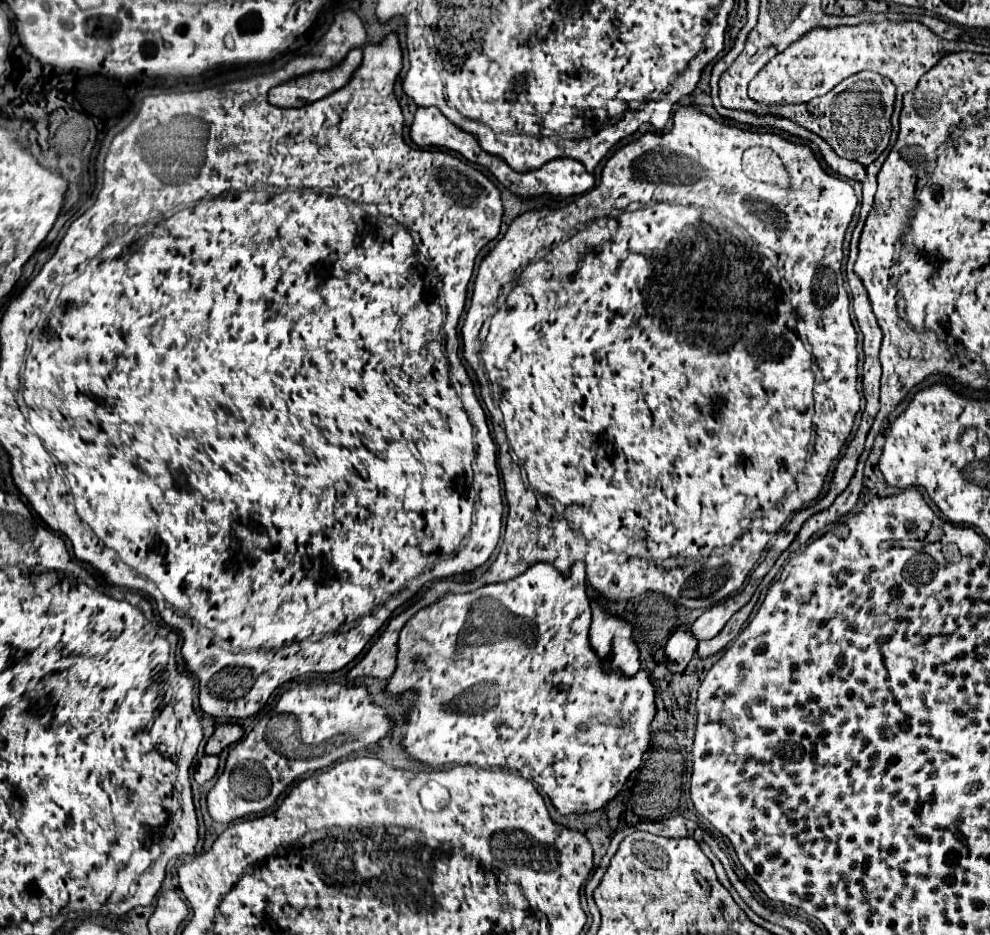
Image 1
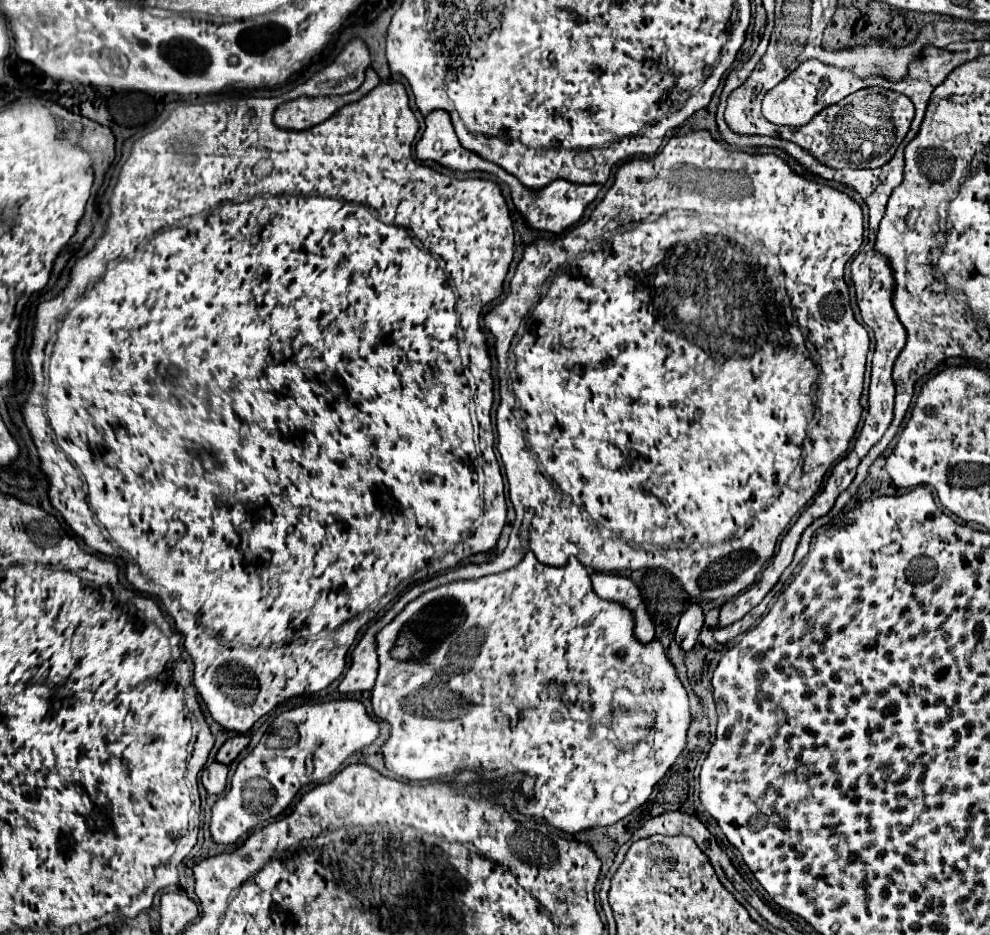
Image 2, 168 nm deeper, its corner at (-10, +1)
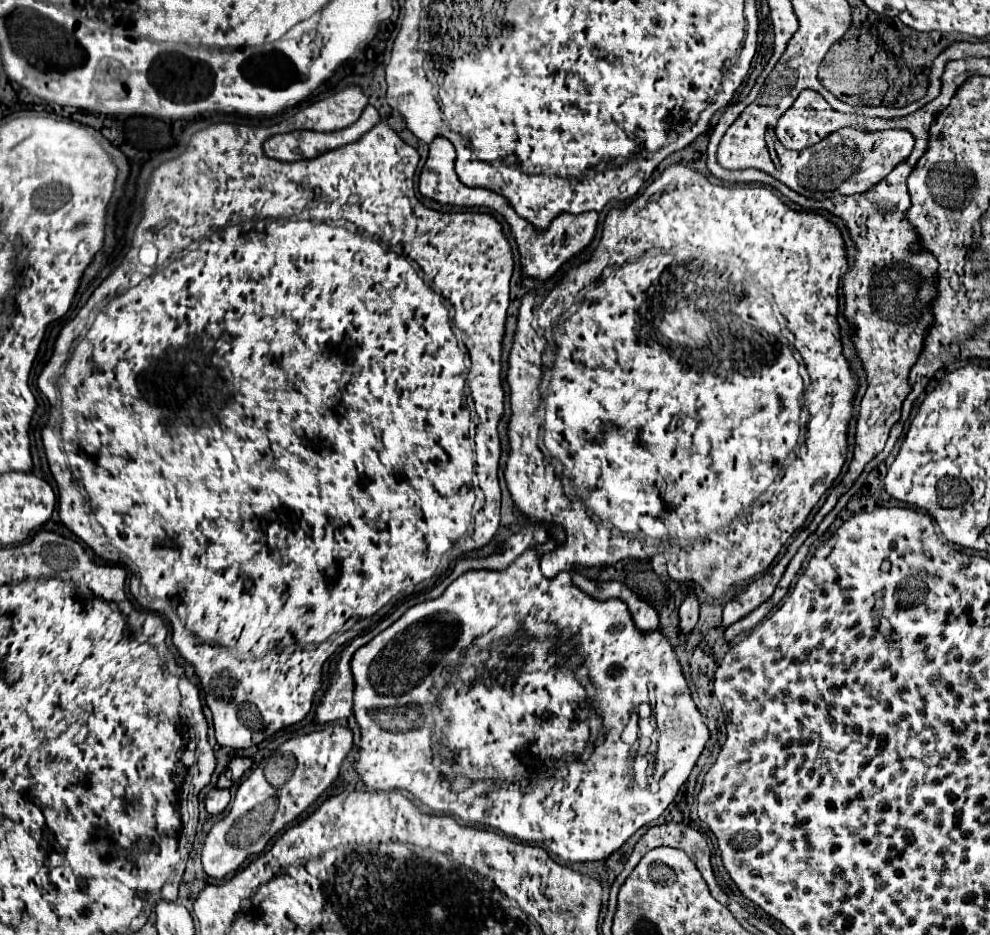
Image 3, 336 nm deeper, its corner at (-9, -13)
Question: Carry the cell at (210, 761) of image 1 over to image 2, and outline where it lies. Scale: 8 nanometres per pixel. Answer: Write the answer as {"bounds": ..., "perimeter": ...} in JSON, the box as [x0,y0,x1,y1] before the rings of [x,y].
{"bounds":[201,762,227,794],"perimeter":[[[213,762],[201,772],[201,782],[209,794],[221,794],[227,784],[227,766]]]}

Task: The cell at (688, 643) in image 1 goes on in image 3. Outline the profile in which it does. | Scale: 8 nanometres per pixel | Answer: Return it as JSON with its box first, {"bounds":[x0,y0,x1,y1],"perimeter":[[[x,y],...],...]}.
{"bounds":[680,594,698,634],"perimeter":[[[694,594],[686,596],[680,606],[680,630],[684,634],[690,634],[698,622],[698,600]]]}

